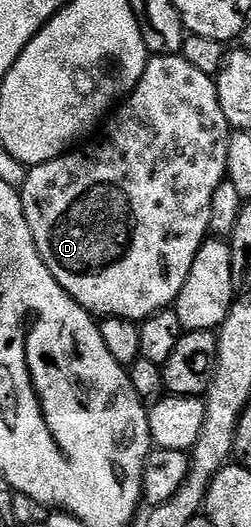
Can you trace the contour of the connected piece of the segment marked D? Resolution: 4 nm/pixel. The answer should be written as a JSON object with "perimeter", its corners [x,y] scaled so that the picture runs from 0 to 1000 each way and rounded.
{"perimeter":[[[633,102],[582,116],[578,135],[554,159],[462,203],[414,247],[418,256],[406,258],[402,269],[359,268],[335,281],[295,283],[187,311],[127,317],[104,328],[100,351],[80,355],[76,366],[108,410],[108,425],[139,448],[139,471],[155,471],[155,486],[171,501],[187,501],[203,524],[235,531],[243,545],[335,588],[351,588],[375,600],[518,603],[522,609],[558,613],[598,603],[606,596],[625,596],[701,575],[713,554],[745,531],[745,516],[761,516],[761,501],[777,501],[777,478],[793,478],[821,452],[837,450],[841,380],[857,372],[857,357],[873,357],[873,349],[900,343],[904,273],[920,243],[904,235],[904,220],[888,220],[888,205],[873,205],[861,154],[837,142],[793,137],[793,129],[745,121],[737,110],[697,102]]]}

